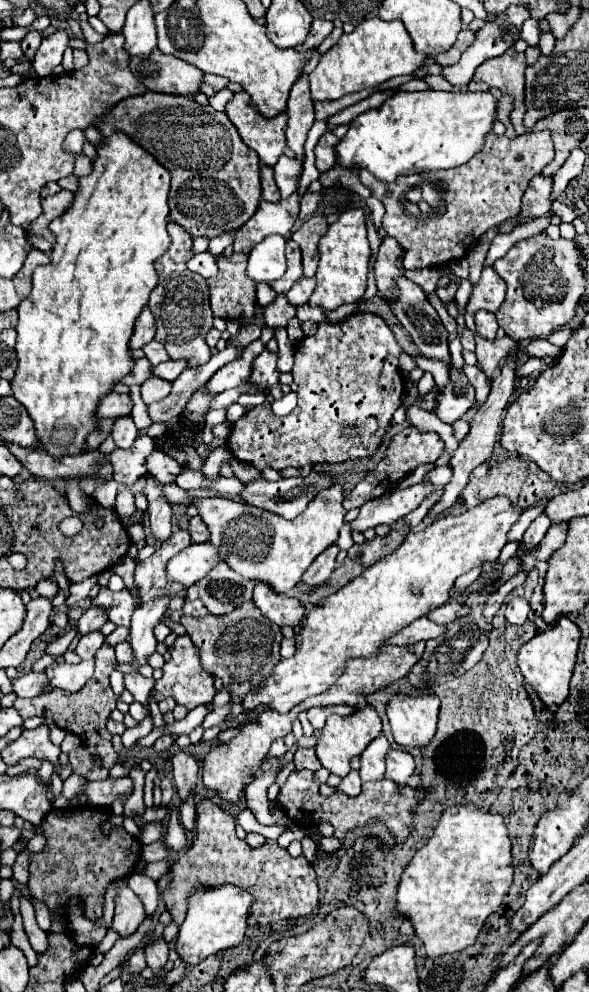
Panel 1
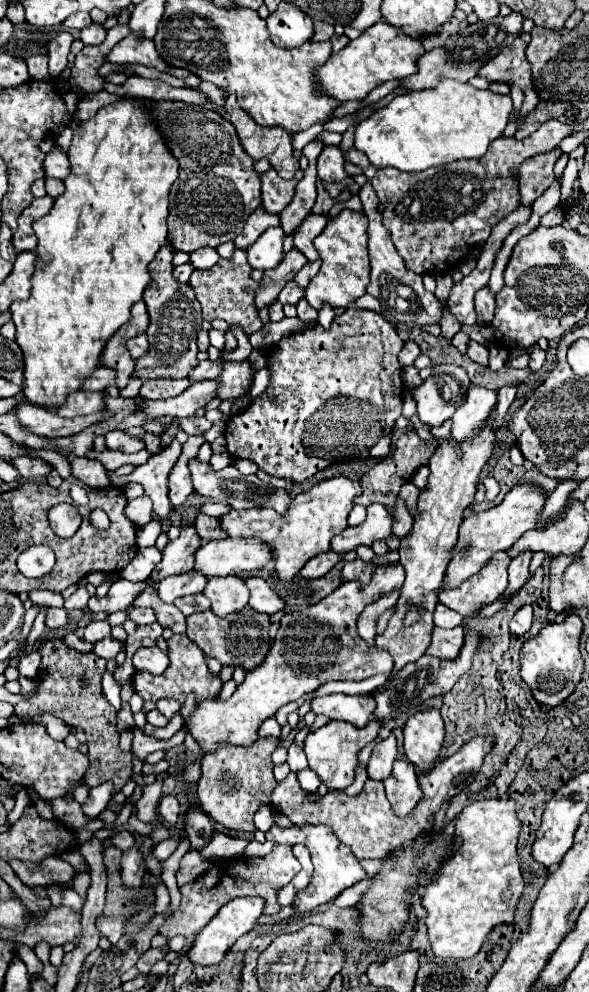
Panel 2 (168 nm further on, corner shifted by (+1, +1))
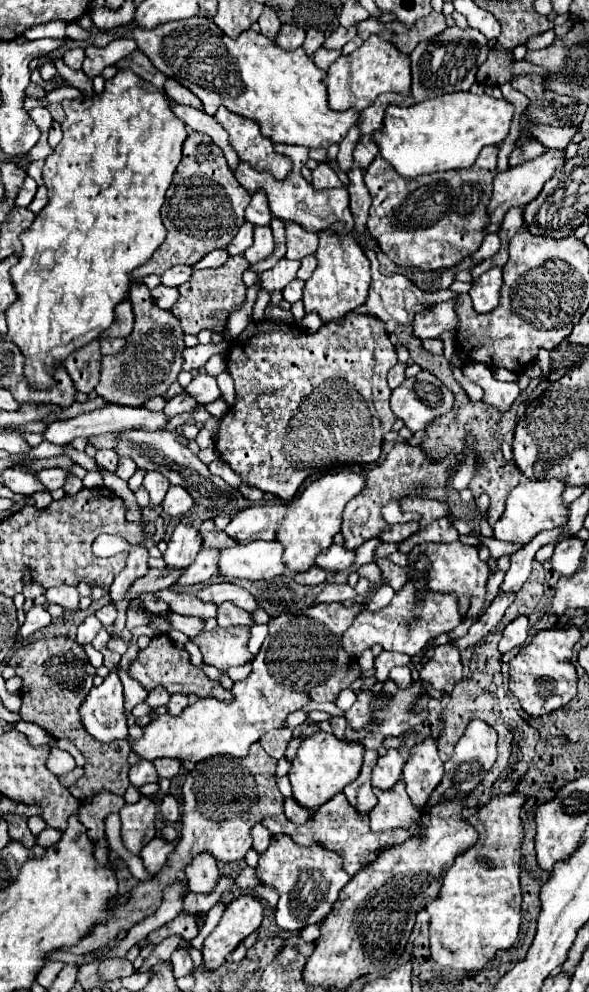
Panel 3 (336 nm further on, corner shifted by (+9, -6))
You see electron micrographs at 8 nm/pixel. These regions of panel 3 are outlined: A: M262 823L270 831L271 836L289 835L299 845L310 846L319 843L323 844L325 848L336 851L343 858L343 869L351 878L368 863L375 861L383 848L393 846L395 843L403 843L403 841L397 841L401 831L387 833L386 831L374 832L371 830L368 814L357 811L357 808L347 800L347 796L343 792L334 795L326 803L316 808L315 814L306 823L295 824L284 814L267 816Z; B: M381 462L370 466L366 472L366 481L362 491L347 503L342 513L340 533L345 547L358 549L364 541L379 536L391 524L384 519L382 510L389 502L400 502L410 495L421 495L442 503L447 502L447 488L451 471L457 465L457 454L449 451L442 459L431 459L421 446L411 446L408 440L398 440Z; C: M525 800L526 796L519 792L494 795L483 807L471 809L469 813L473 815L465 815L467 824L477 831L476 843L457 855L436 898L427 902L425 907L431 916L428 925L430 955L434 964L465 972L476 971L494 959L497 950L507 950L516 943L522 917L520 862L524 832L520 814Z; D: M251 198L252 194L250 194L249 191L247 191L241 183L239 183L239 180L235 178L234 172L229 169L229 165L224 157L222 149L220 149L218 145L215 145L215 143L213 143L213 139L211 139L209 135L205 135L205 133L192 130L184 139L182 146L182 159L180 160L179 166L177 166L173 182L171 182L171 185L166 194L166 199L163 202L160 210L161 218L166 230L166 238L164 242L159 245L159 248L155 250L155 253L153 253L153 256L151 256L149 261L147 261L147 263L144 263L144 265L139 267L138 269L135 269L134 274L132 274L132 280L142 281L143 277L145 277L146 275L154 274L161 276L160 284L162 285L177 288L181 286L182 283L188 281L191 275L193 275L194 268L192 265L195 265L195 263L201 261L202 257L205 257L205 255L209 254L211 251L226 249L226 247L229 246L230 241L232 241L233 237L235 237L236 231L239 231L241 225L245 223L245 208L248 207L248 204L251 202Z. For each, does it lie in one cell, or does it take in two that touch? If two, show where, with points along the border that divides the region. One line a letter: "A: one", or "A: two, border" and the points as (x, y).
A: one
B: one
C: one
D: two, border (191, 265), (175, 264), (159, 275)

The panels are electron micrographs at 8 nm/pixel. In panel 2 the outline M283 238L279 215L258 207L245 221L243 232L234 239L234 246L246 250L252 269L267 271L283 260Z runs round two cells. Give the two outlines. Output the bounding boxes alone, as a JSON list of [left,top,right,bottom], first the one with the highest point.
[[234,207,280,250],[246,226,283,270]]

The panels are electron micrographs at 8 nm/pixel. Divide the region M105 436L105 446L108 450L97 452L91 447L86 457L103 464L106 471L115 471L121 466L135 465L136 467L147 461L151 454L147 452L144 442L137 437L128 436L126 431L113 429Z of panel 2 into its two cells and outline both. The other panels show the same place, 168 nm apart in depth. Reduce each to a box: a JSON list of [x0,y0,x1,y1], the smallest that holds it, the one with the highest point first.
[[105,429,145,453],[86,447,151,471]]

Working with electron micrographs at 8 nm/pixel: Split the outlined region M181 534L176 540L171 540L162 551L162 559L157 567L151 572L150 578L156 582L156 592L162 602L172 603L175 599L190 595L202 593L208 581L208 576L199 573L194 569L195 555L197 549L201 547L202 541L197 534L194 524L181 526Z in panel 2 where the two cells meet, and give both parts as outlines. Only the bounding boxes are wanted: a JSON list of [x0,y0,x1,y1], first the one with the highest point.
[[150,524,202,583],[155,569,208,603]]

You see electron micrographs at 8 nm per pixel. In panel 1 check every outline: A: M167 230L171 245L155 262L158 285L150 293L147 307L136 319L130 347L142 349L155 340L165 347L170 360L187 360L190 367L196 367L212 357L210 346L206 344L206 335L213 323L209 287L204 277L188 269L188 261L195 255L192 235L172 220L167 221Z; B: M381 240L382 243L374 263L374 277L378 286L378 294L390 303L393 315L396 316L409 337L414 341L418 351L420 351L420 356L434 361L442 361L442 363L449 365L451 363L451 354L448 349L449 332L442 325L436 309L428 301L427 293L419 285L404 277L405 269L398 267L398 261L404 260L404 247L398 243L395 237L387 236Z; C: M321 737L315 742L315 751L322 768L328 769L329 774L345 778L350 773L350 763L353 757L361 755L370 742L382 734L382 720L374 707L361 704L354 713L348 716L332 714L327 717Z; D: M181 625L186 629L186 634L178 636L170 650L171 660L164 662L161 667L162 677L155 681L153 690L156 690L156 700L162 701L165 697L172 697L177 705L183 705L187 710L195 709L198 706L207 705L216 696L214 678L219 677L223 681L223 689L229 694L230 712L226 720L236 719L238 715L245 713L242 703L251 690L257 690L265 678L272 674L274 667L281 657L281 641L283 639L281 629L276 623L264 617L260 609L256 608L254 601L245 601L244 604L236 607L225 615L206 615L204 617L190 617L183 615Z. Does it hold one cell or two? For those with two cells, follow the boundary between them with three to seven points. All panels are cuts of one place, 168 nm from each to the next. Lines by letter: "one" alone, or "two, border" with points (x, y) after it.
A: two, border (147, 307), (154, 319), (155, 339)
B: two, border (403, 276), (399, 276), (395, 280), (398, 296), (390, 303)
C: one
D: two, border (187, 633), (198, 651), (200, 665), (214, 677)

